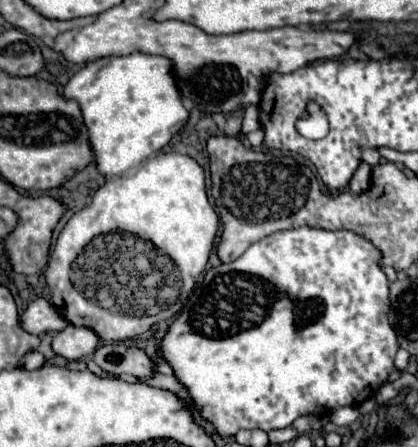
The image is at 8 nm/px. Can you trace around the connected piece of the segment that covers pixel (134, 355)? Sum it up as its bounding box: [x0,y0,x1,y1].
[92,341,154,377]

